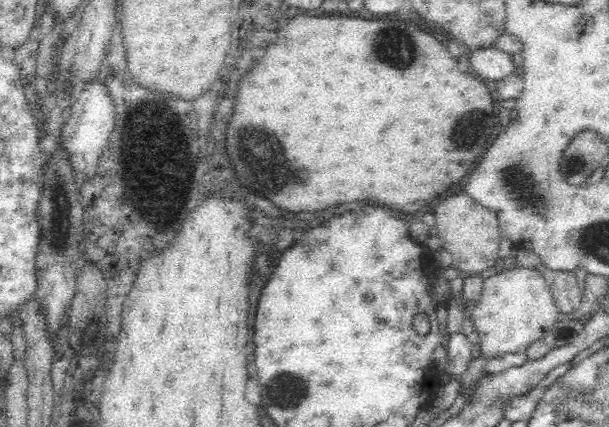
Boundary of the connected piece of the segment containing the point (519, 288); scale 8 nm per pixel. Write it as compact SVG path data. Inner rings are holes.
M519 267L483 279L482 292L473 304L470 318L479 336L476 355L490 360L507 353L525 352L558 321L561 314L548 283L540 275L533 269Z

